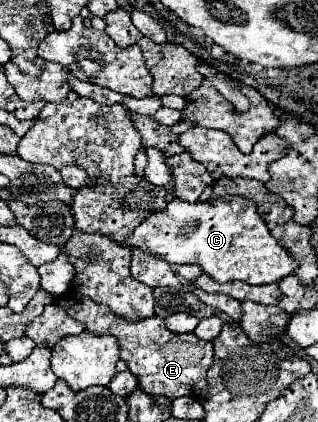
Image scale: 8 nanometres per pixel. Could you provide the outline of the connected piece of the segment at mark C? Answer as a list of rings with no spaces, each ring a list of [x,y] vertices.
[[[241,196],[213,198],[211,202],[195,202],[195,204],[175,198],[169,202],[165,212],[157,212],[151,218],[147,218],[141,226],[137,226],[125,242],[129,248],[147,250],[149,254],[155,254],[157,258],[163,258],[171,264],[199,264],[203,272],[219,284],[233,282],[233,280],[241,280],[247,284],[259,284],[259,286],[273,284],[297,270],[297,262],[271,236],[265,220],[257,212],[257,206],[251,200],[241,198]]]

